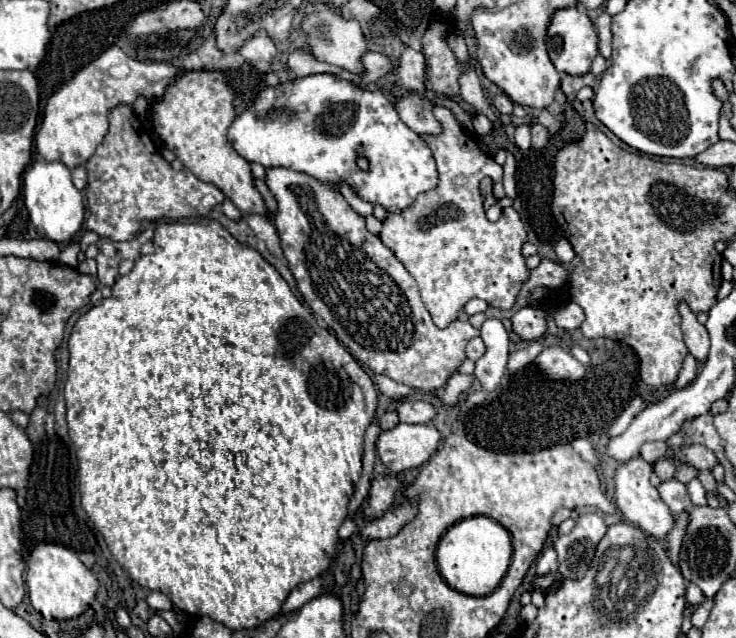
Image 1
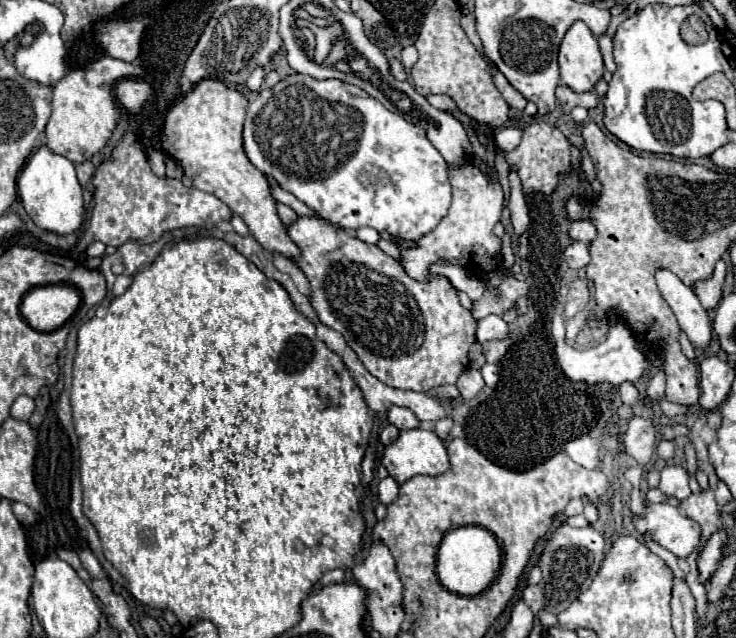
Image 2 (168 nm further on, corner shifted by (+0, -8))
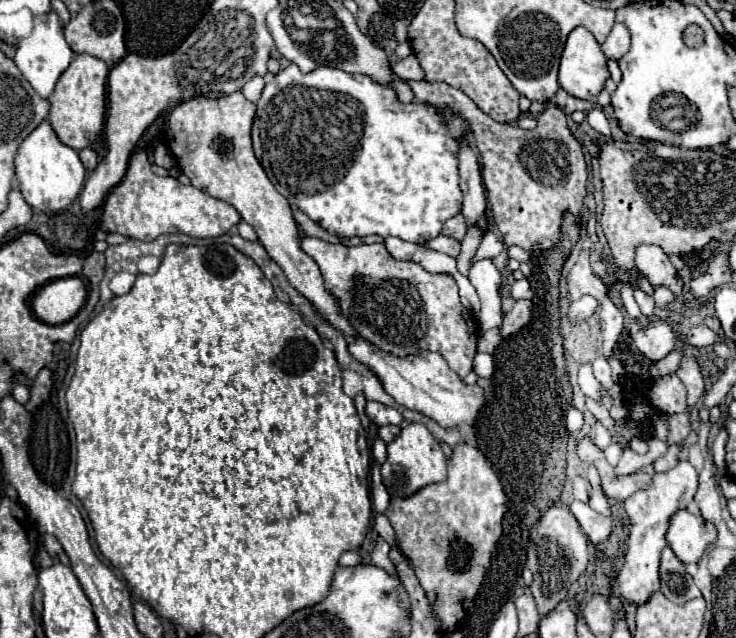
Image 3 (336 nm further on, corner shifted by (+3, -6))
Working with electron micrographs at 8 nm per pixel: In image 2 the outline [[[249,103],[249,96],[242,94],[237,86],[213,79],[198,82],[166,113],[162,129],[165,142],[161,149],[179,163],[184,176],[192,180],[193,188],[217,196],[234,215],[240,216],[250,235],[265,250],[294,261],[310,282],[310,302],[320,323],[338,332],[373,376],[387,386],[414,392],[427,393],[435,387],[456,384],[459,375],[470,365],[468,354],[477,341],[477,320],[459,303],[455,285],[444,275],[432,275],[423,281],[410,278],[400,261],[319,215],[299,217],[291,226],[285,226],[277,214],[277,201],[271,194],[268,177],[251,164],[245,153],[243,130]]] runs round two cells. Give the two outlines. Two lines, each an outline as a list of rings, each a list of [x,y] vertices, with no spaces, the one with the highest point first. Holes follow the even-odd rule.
[[[213,79],[198,82],[166,113],[162,129],[162,140],[165,136],[165,142],[160,146],[170,158],[179,163],[184,176],[188,176],[192,180],[193,188],[213,194],[221,202],[225,202],[234,215],[240,216],[244,220],[249,227],[250,235],[253,235],[265,250],[271,255],[277,254],[291,259],[291,261],[297,261],[298,258],[301,258],[301,250],[291,240],[287,226],[277,214],[277,201],[271,194],[268,177],[265,177],[265,174],[251,164],[245,153],[243,130],[249,103],[249,96],[242,94],[237,86],[226,85],[221,80]]]
[[[319,215],[299,217],[287,227],[287,232],[301,250],[301,258],[294,263],[310,282],[310,302],[320,323],[338,332],[373,376],[387,386],[414,392],[427,393],[435,387],[457,383],[459,375],[470,365],[468,354],[477,341],[477,320],[459,303],[457,289],[449,278],[444,275],[432,275],[423,281],[410,278],[400,261]]]

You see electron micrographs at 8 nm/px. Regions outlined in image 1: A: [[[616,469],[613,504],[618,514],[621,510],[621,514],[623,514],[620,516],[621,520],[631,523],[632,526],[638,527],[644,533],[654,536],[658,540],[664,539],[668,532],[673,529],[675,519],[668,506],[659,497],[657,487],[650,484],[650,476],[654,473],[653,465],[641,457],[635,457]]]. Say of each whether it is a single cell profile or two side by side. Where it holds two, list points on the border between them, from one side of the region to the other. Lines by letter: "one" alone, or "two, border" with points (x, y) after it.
A: one

